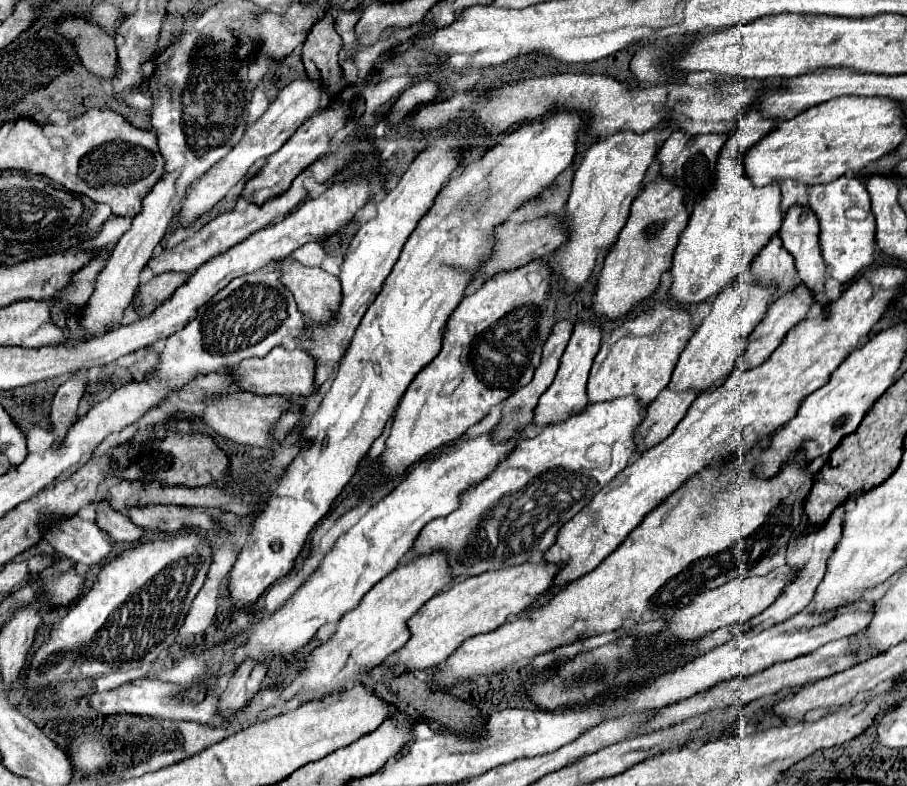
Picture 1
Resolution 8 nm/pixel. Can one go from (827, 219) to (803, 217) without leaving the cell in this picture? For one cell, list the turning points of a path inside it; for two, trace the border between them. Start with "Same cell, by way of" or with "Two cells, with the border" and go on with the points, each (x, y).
Two cells, with the border (809, 206), (814, 211), (815, 218), (818, 218), (820, 249), (828, 268), (829, 277)

